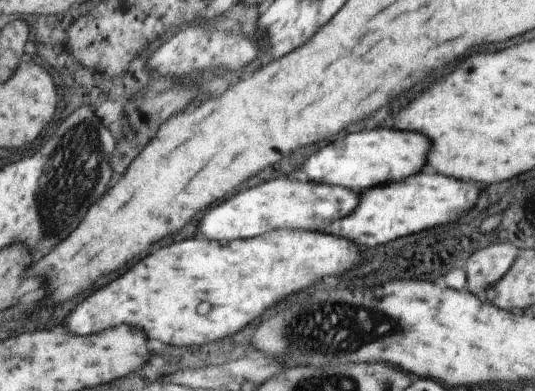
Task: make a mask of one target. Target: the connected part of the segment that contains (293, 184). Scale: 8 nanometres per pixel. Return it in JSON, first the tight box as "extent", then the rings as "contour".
{"extent":[200,177,360,241],"contour":[[[280,177],[240,191],[232,199],[210,209],[200,223],[200,231],[204,237],[216,241],[248,239],[277,229],[315,231],[350,215],[359,204],[359,199],[360,194],[350,191],[349,187]]]}

